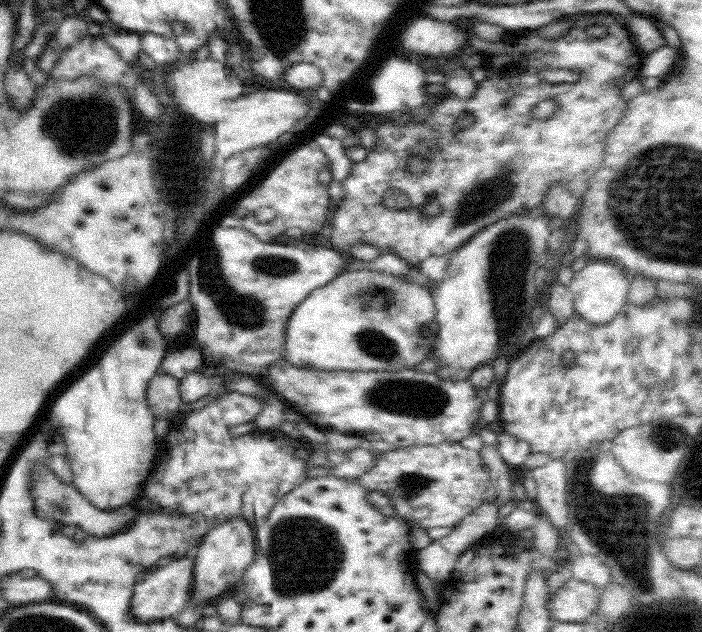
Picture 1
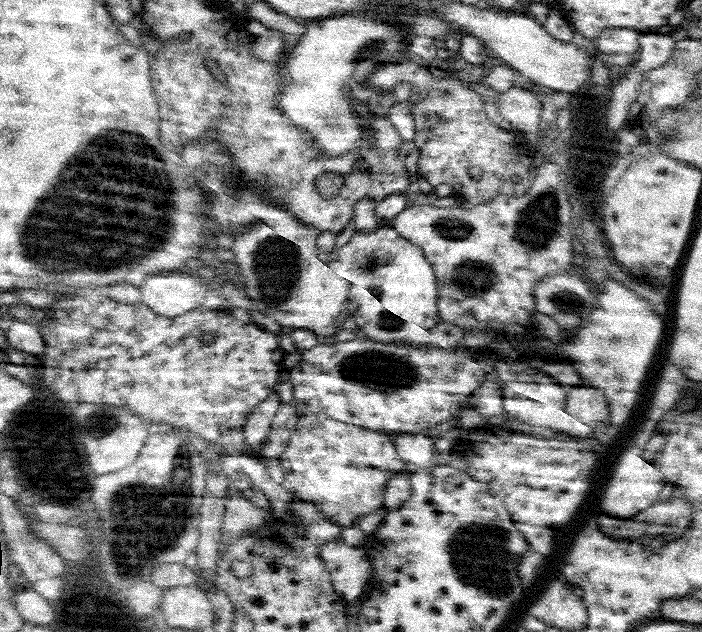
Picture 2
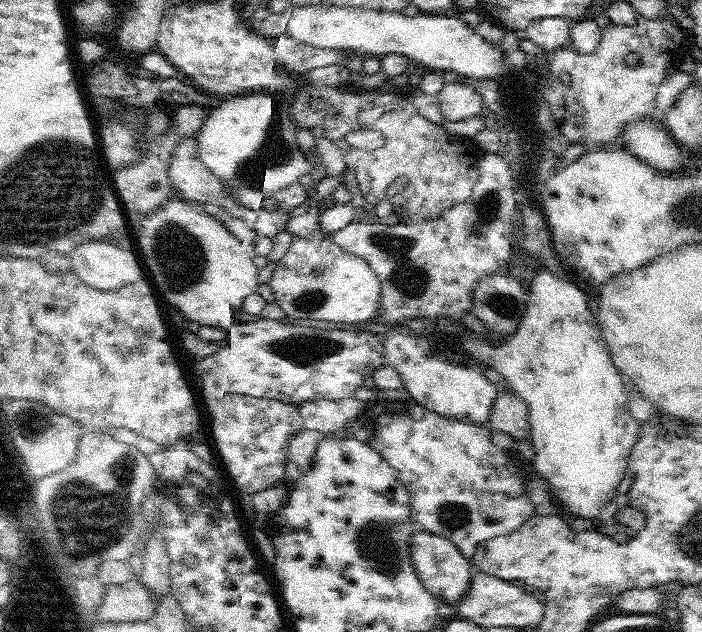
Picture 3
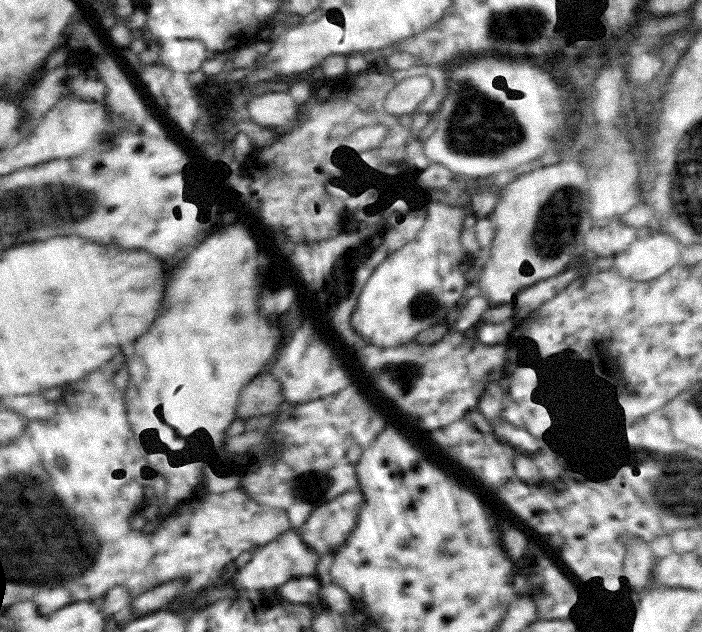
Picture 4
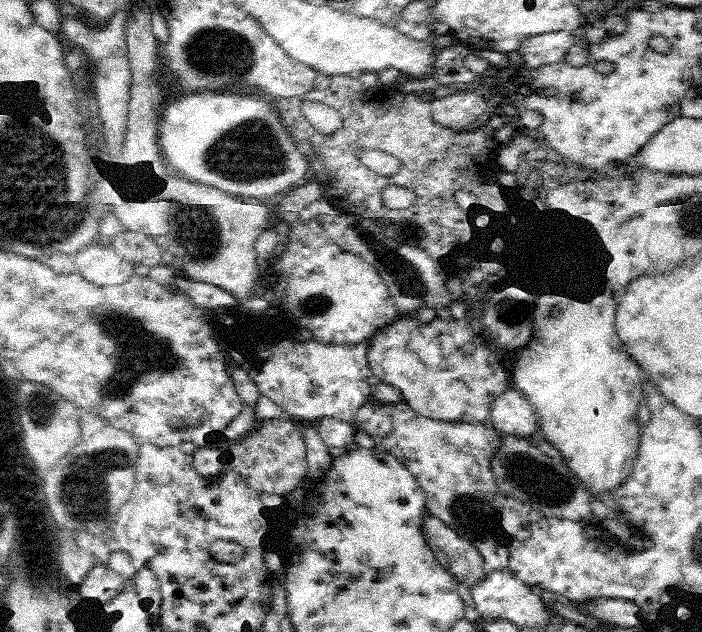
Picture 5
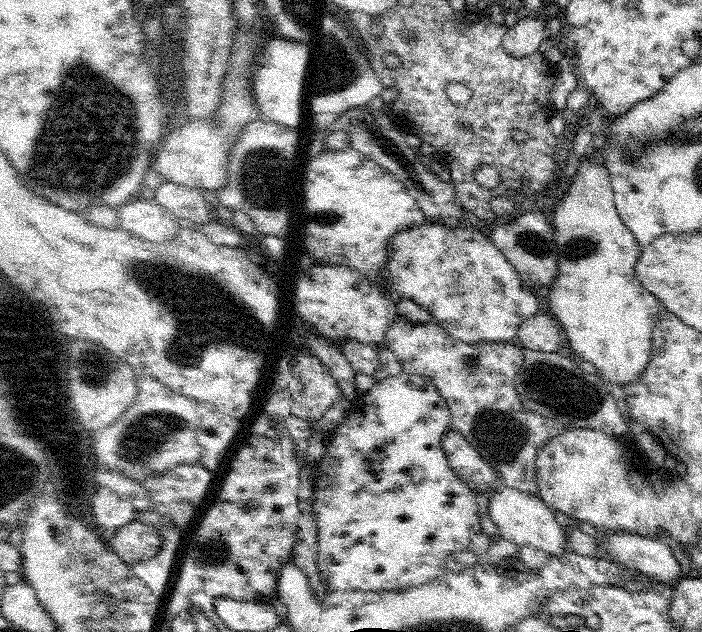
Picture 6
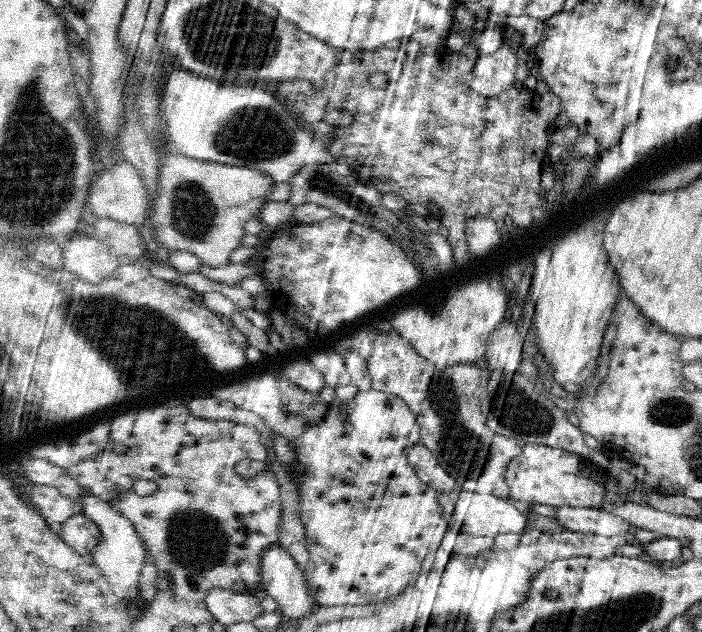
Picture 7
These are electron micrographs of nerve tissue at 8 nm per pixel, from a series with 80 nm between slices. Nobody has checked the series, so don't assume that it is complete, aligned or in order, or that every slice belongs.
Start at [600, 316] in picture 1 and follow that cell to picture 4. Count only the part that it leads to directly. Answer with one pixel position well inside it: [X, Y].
[650, 257]

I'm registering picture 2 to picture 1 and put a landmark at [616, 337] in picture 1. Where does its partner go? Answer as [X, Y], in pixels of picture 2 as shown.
[153, 330]

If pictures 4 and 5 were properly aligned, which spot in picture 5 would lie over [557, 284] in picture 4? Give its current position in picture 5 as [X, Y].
[187, 292]

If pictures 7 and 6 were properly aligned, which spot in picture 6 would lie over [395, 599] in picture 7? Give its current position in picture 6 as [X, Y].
[414, 585]

